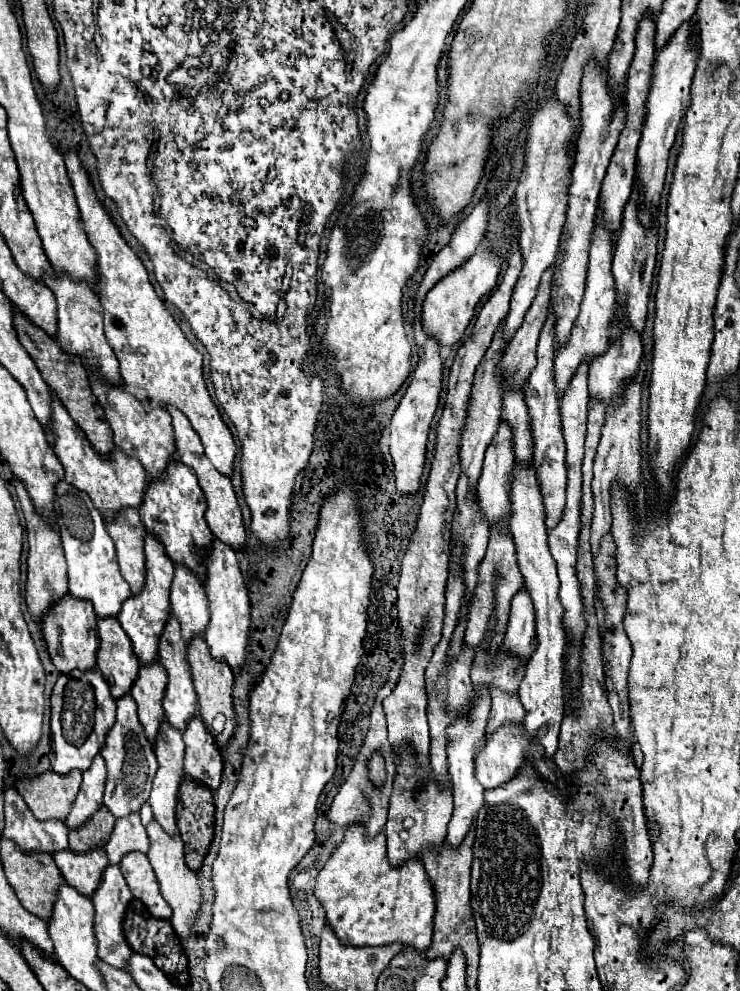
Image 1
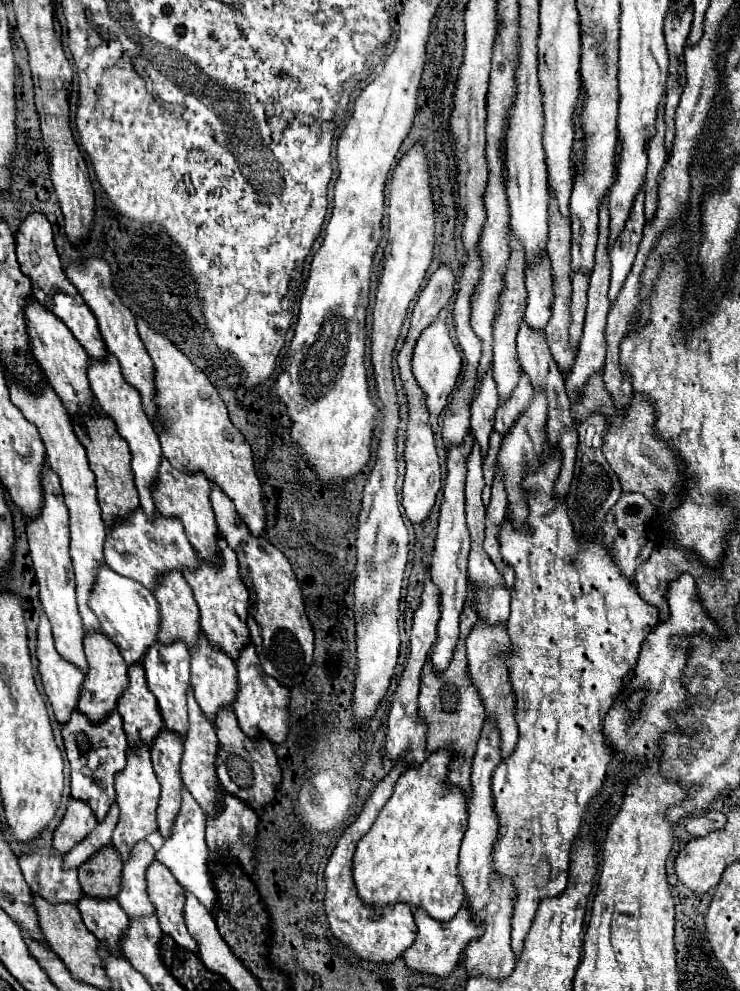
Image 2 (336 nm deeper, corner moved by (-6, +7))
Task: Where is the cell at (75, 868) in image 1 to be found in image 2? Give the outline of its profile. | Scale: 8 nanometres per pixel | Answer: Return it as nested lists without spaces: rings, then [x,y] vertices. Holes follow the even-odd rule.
[[[82,893],[78,909],[88,931],[92,931],[98,941],[104,941],[112,949],[112,953],[120,953],[118,939],[128,927],[128,915],[120,907],[120,903],[116,899],[100,901]]]

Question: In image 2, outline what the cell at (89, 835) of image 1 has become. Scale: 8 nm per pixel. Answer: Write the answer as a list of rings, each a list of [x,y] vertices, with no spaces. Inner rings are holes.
[[[104,845],[98,853],[94,853],[86,863],[78,867],[78,879],[84,893],[92,897],[116,897],[120,891],[122,879],[122,861],[120,853],[110,845]]]

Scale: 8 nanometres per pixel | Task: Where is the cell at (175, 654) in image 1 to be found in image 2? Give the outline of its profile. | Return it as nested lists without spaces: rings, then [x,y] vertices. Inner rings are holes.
[[[188,687],[188,733],[184,739],[184,753],[182,753],[182,765],[180,765],[180,775],[192,797],[200,803],[206,815],[216,813],[216,799],[220,799],[220,789],[218,789],[218,777],[216,777],[216,731],[214,723],[204,717],[202,709],[198,707],[194,699],[194,689]]]

